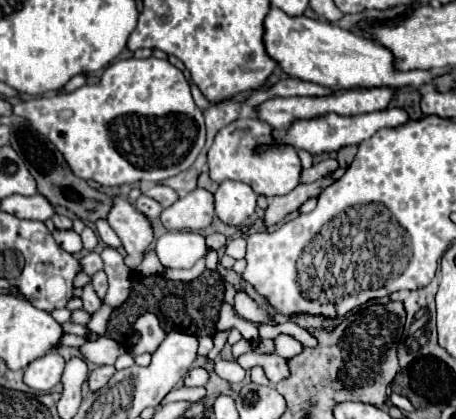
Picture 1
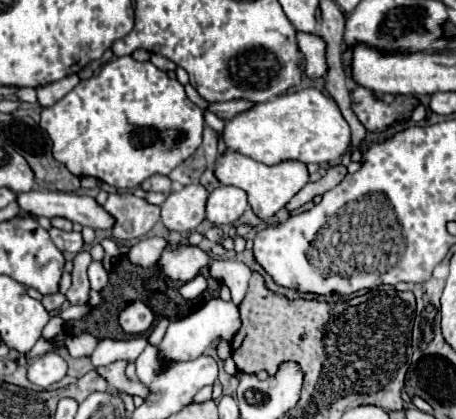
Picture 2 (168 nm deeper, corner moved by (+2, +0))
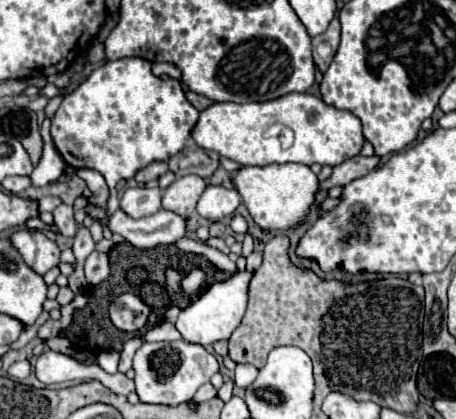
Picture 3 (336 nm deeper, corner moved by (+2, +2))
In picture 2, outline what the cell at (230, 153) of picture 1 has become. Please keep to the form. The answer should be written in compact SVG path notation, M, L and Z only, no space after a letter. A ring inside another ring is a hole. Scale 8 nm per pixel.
M227 151L217 159L215 177L223 185L233 185L233 187L243 189L247 193L247 201L249 201L253 213L259 219L269 219L269 217L277 215L291 201L291 197L297 195L309 183L309 173L307 173L305 163L283 161L281 165L265 165L265 163L253 161L251 157L245 157L241 153L233 153L233 151Z

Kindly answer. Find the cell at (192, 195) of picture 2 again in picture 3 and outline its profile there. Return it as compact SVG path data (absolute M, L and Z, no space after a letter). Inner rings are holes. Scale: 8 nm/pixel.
M187 175L175 179L163 193L163 209L173 211L181 217L189 217L195 207L201 191L205 191L207 183L197 175Z

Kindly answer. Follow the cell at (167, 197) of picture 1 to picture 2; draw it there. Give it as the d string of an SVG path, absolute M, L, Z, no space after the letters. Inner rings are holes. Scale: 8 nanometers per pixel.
M157 173L157 175L147 177L147 179L141 183L141 187L143 187L145 191L163 191L163 193L169 193L169 191L171 191L171 179Z

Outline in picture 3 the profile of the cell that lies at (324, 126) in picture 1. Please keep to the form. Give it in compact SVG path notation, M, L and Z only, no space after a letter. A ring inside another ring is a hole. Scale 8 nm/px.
M289 93L273 101L249 102L243 105L213 103L199 113L199 121L191 135L199 147L229 157L239 165L319 163L333 167L349 157L355 157L365 143L361 123L353 113L329 107L321 97L315 97L311 93ZM313 111L315 115L311 115ZM275 123L285 123L295 133L295 141L289 149L281 149L279 143L265 139L263 133Z

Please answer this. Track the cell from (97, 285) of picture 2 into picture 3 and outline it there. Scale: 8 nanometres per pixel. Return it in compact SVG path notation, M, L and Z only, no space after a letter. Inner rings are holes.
M93 251L85 263L85 277L89 285L101 285L109 277L109 259L105 253Z

